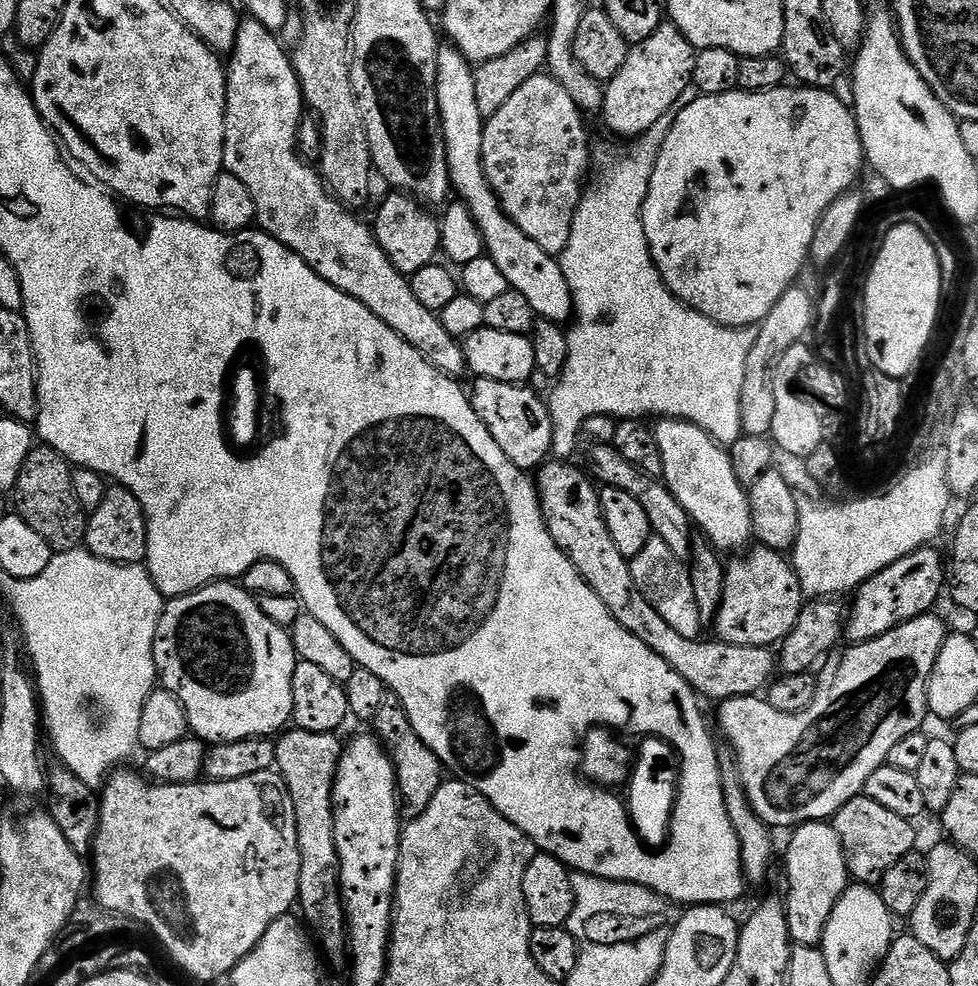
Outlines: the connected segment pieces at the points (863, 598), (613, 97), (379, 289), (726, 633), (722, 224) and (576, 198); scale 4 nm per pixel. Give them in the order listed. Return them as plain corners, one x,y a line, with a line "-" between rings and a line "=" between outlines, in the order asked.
935,547
917,548
906,558
886,566
878,574
871,576
860,585
855,593
856,601
846,616
846,636
852,644
861,644
867,640
878,638
898,625
905,624
919,616
931,613
940,596
940,591
946,588
946,560
935,552
=
660,24
650,38
629,47
622,70
618,70
618,74
607,81
602,118
620,136
643,136
650,126
654,126
654,122
658,122
658,118
662,118
662,114
666,114
666,110
676,107
678,98
682,98
685,90
693,87
697,51
676,24
=
251,18
241,19
236,41
226,64
228,89
226,90
226,114
224,125
224,171
229,172
246,190
250,190
250,198
254,198
256,207
255,223
267,232
282,246
286,246
298,258
302,258
326,282
330,282
338,290
345,292
350,298
362,302
366,310
370,310
394,334
402,337
418,354
422,354
430,363
444,373
445,376
460,378
465,375
464,345
457,337
442,326
437,313
426,310
418,298
414,298
414,290
409,277
402,275
386,258
382,246
378,246
376,233
359,220
355,211
341,204
324,183
323,176
298,151
300,123
306,112
304,95
300,89
300,79
292,65
292,57
287,47
280,45
281,37
272,32
262,22
=
763,546
754,548
744,554
749,556
727,565
722,606
716,616
714,631
726,644
772,648
792,633
806,597
796,569
785,553
=
781,86
765,92
737,90
717,96
700,95
697,100
690,102
690,106
680,109
678,122
674,122
666,142
662,142
662,150
658,154
658,162
654,166
654,174
650,178
650,186
644,199
644,209
640,216
644,219
652,261
656,263
660,277
688,307
701,312
703,316
709,316
712,321
725,328
756,326
768,317
778,298
782,298
782,294
786,294
786,290
797,283
796,275
803,270
804,263
809,263
818,222
839,196
857,187
856,179
859,178
860,171
866,168
864,143
856,125
855,111
845,101
844,105
835,96
835,91
807,86
788,87
=
541,74
530,78
524,85
514,90
498,114
487,117
482,134
482,154
487,180
504,202
505,212
516,226
526,233
546,254
559,257
570,242
570,230
574,214
580,205
580,197
585,191
584,171
592,160
592,148
588,145
588,128
584,125
585,113
570,98
561,80

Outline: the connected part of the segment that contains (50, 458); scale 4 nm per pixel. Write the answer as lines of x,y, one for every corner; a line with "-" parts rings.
47,446
33,447
32,453
22,462
22,474
14,489
15,515
21,516
37,534
42,534
53,553
69,552
81,547
88,529
88,516
74,494
73,465
58,450

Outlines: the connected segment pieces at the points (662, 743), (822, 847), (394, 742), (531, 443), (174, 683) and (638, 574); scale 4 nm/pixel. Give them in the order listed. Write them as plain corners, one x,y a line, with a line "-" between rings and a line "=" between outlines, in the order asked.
644,736
644,756
642,764
634,764
634,778
628,778
628,785
634,786
634,798
632,798
632,808
634,808
634,818
638,826
642,828
642,836
648,840
650,846
654,846
654,852
644,852
644,856
664,856
668,848
673,848
676,838
672,842
664,842
664,826
672,814
672,802
676,794
672,794
672,786
678,784
678,768
680,768
681,744
676,744
674,738
662,738
661,736
=
813,822
799,825
791,833
788,853
784,856
784,872
788,875
788,929
793,945
814,948
823,941
826,922
834,914
834,906
850,886
850,877
842,842
835,827
828,822
=
385,695
382,702
382,710
378,710
374,721
374,735
384,749
388,751
388,756
392,759
392,764
396,768
396,787
398,795
402,801
402,816
405,821
418,818
426,806
434,799
434,794
438,794
440,785
445,783
446,769
440,763
440,758
418,738
418,730
410,726
410,718
402,706
402,702
397,696
=
481,376
471,382
470,399
474,410
478,418
482,418
482,426
490,430
490,438
498,442
502,454
526,473
539,469
552,456
554,422
549,401
545,397
543,400
528,384
494,382
494,378
=
239,583
206,584
196,592
187,592
184,596
169,599
165,603
162,618
158,622
152,657
156,663
156,675
159,683
166,691
174,693
178,702
182,702
182,706
186,710
188,727
193,737
199,738
209,745
225,744
226,742
238,742
255,736
272,738
283,733
289,727
292,719
292,707
294,706
294,690
292,689
294,686
294,670
298,663
298,657
292,645
292,637
289,629
280,628
274,622
270,622
270,618
266,618
266,614
262,614
259,599
251,596
=
653,535
646,546
642,546
642,550
631,557
630,574
638,590
642,590
646,602
650,602
650,606
654,606
654,610
658,610
661,618
672,629
678,630
682,638
694,640
701,635
702,625
698,602
694,602
694,582
689,565
680,560
678,554
674,554
674,550
670,550
670,546
662,538

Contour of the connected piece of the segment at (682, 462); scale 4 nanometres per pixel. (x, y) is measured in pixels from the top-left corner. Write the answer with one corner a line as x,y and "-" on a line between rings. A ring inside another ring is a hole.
667,418
659,421
660,425
655,425
656,441
658,450
662,454
662,466
664,467
663,483
668,485
668,489
678,498
678,502
688,512
688,517
692,519
693,525
700,528
703,535
712,543
713,548
721,553
727,554
735,548
749,547
748,540
753,539
752,535
752,515
750,514
750,502
746,485
738,480
738,474
734,472
732,459
728,457
728,448
719,444
706,430
694,426
685,420
669,420

